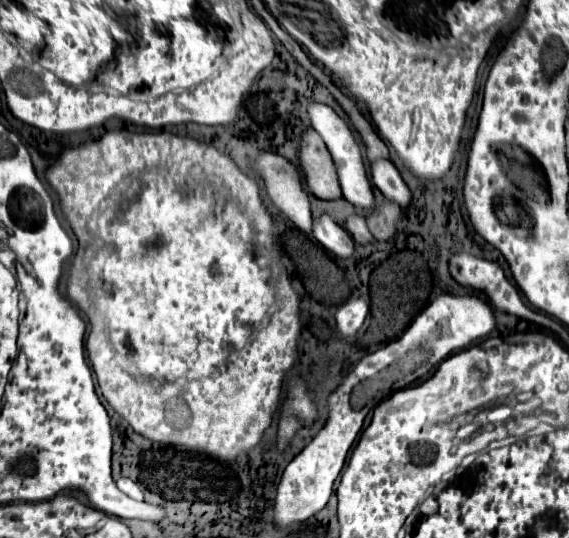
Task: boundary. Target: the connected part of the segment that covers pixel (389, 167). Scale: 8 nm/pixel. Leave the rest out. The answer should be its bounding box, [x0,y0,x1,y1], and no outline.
[371,160,411,208]

